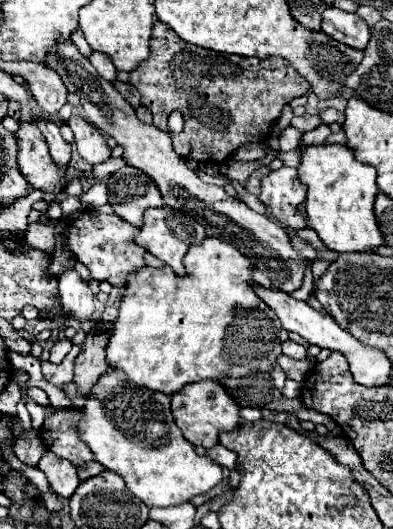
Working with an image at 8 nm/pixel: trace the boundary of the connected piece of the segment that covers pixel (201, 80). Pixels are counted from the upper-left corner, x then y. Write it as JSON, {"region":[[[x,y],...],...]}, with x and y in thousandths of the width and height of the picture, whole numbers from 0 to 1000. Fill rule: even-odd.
{"region":[[[410,42],[389,53],[384,110],[328,144],[359,178],[359,197],[384,208],[389,234],[405,246],[430,250],[425,223],[435,212],[466,216],[466,250],[435,253],[440,284],[471,302],[517,310],[562,310],[608,276],[674,265],[690,234],[715,219],[720,200],[786,174],[781,151],[710,106],[659,113],[649,106],[623,110],[522,95],[461,76]]]}

